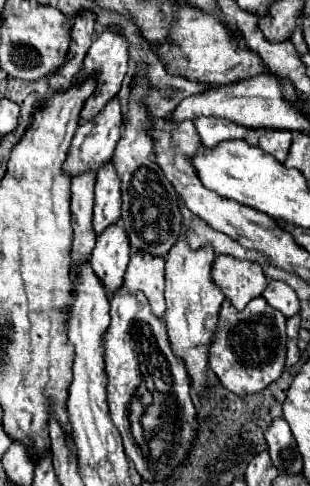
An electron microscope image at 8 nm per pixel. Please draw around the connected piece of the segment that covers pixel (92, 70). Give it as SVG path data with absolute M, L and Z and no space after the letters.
M109 29L103 31L101 35L97 35L97 39L93 41L93 45L91 45L87 57L85 57L85 63L83 63L83 69L81 69L79 77L77 77L77 81L81 83L81 81L85 81L89 77L95 77L97 87L95 87L95 93L85 101L85 105L81 109L81 119L85 119L85 121L93 119L105 107L105 103L119 93L121 83L123 83L123 79L127 75L127 69L129 69L127 47L129 47L129 43L125 41L125 37L121 37L121 35L117 35L117 33L109 31Z

